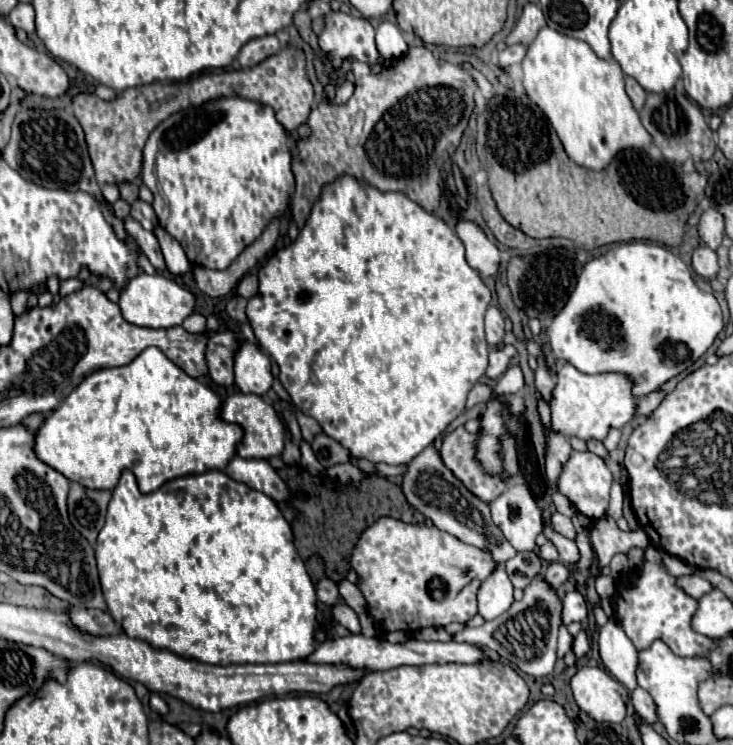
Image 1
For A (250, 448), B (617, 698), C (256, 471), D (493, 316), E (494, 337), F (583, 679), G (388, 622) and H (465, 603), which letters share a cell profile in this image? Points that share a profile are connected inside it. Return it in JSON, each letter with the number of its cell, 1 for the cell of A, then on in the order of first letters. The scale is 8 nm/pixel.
{"A":1,"B":2,"C":3,"D":4,"E":4,"F":2,"G":5,"H":5}

